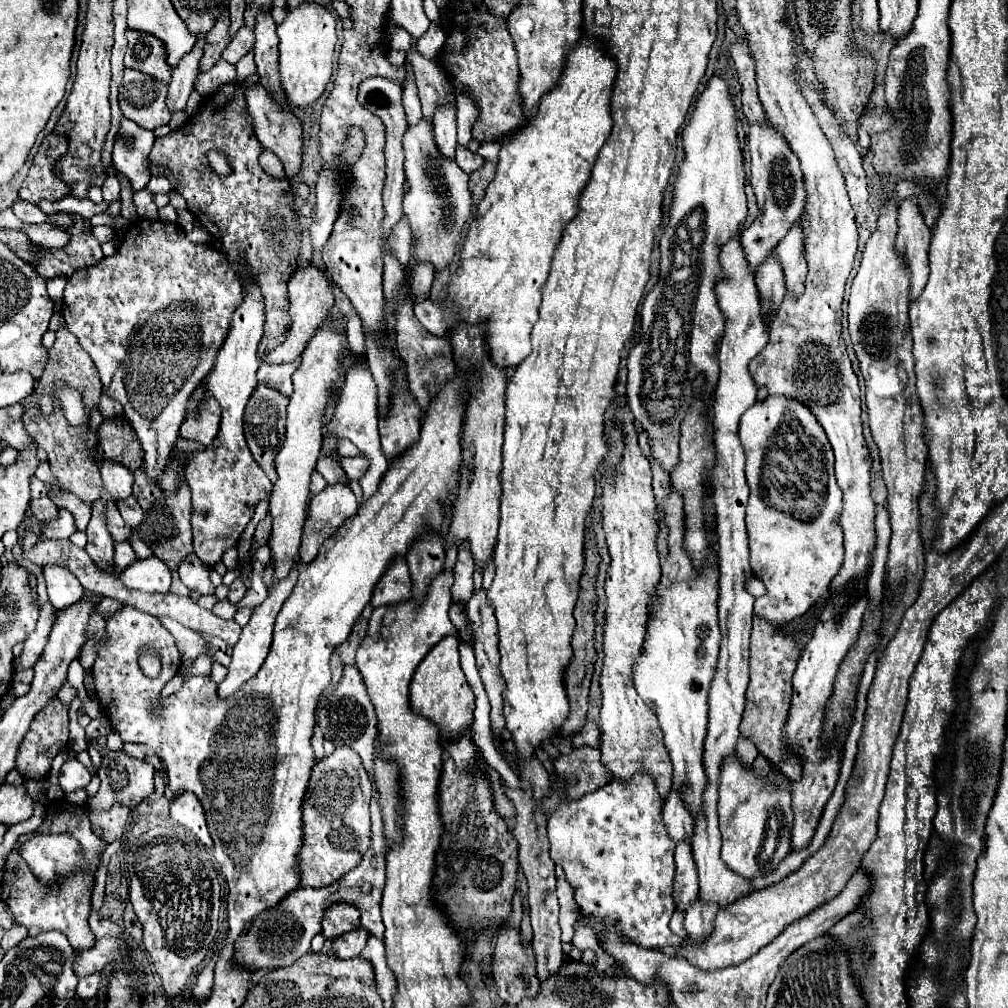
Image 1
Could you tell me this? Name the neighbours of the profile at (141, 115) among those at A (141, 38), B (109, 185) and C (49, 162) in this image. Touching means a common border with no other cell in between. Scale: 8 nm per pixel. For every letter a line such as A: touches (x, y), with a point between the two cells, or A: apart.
A: touches (147, 73)
B: apart
C: apart

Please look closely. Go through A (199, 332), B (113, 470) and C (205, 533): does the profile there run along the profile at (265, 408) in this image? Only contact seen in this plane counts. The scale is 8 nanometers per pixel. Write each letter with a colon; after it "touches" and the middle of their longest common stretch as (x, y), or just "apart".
A: apart
B: apart
C: touches (246, 441)

